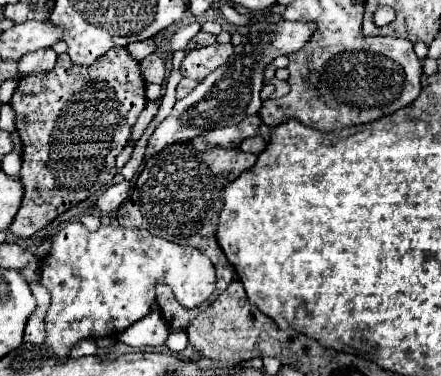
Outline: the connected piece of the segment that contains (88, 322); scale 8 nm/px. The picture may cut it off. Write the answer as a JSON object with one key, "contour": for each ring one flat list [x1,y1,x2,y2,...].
{"contour":[[79,221,67,223,55,237,51,253,43,259,43,267,39,271,39,281,51,293,51,307,45,317,47,337,45,345,49,345,55,355,61,359,67,357,71,345,81,339,95,339,95,337,117,337,129,325,143,319,151,305,155,303,155,285,163,279,175,293,175,299,187,307,195,309,209,299,215,291,215,267,213,263,193,247,179,247,167,239,151,235,147,229,127,229,127,227,99,227,97,231,89,231]]}

